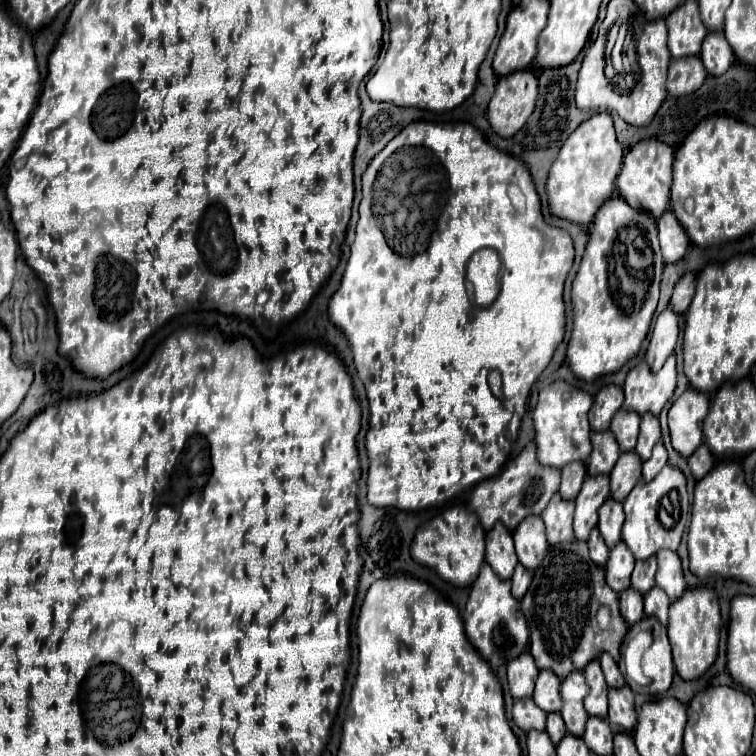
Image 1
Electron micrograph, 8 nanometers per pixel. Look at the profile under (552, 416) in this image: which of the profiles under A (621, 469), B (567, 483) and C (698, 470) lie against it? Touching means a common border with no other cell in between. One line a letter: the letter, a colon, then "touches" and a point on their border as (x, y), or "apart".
A: apart
B: touches (573, 461)
C: apart

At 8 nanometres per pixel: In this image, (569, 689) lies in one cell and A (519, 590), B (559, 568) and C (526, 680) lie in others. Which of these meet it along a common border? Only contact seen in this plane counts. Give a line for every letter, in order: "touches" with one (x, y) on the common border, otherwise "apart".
A: apart
B: touches (573, 671)
C: apart

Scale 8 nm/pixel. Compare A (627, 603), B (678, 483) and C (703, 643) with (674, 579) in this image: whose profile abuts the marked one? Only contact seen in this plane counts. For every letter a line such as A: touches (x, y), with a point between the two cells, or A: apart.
A: apart
B: touches (665, 548)
C: touches (679, 597)

